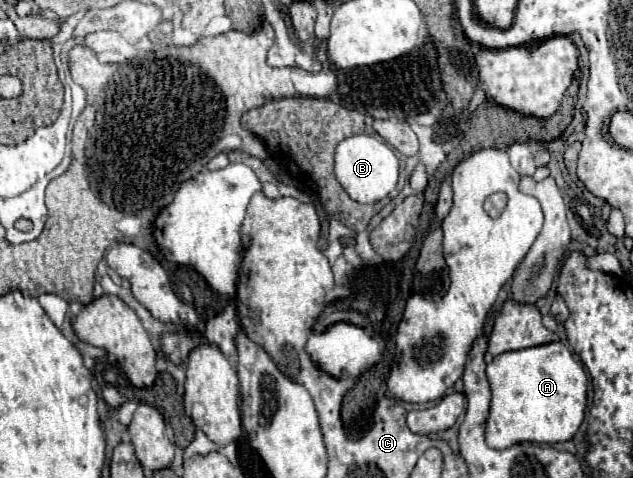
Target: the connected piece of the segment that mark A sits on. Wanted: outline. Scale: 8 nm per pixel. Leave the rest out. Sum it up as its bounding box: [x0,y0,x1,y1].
[485,343,587,449]

